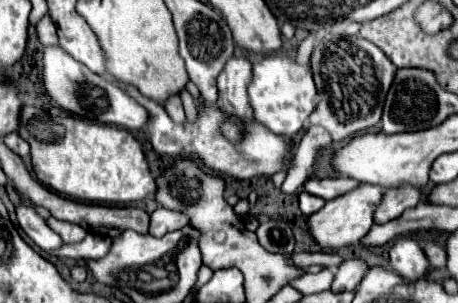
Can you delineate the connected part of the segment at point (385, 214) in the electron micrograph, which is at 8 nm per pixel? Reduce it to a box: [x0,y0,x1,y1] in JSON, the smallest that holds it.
[374,186,422,222]

